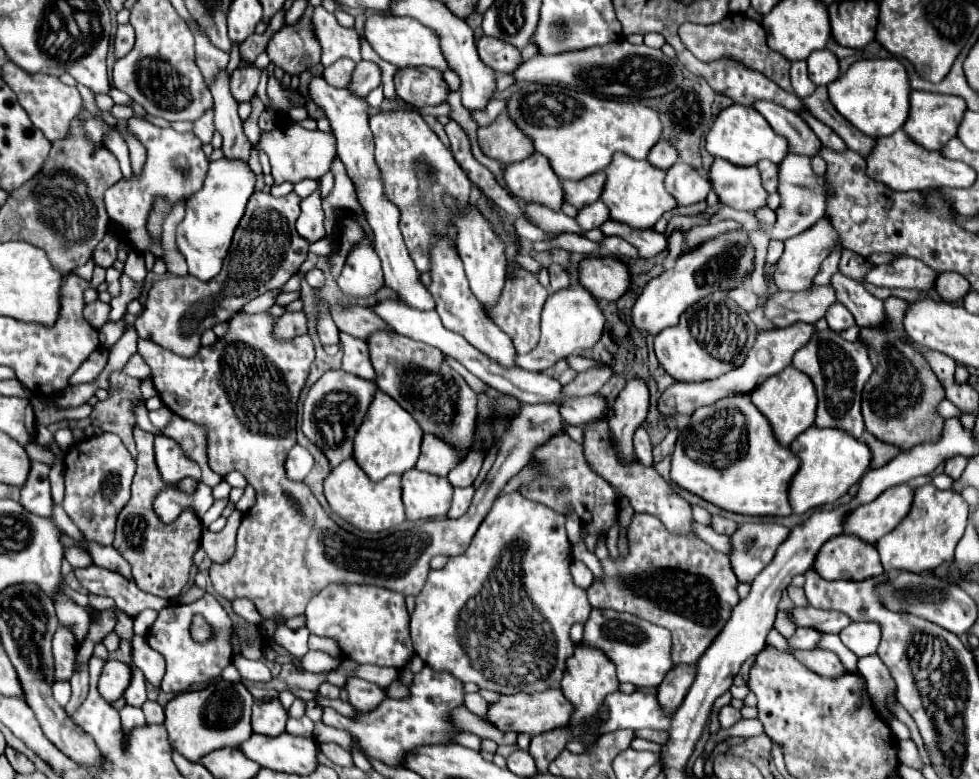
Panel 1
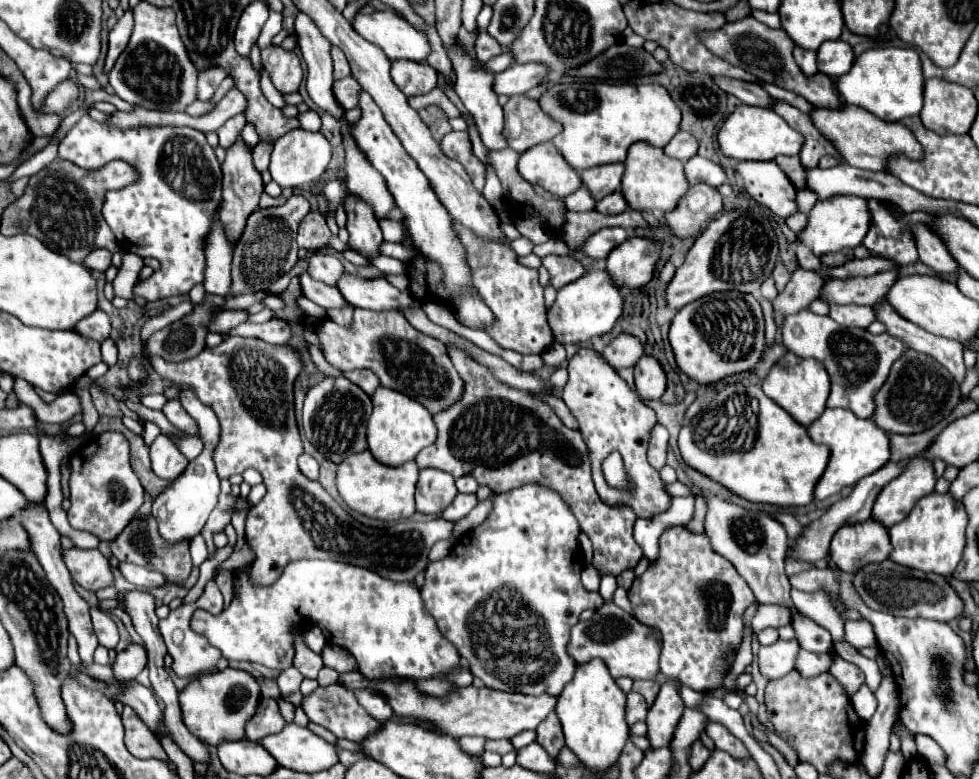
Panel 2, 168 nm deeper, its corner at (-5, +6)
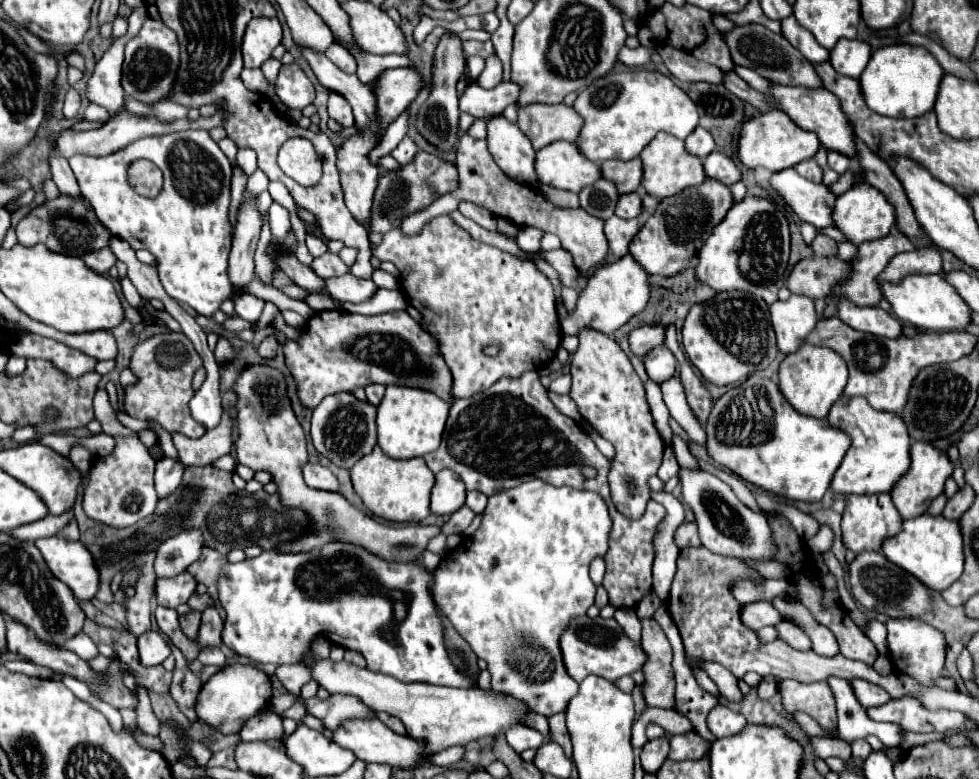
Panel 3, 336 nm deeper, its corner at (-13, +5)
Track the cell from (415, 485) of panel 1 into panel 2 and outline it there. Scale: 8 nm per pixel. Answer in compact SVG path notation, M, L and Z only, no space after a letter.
M420 469L416 483L416 511L440 515L456 497L454 477L440 469Z

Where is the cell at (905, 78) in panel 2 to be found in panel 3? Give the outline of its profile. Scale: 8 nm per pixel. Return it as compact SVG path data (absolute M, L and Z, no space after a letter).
M892 44L872 52L872 58L860 76L860 84L864 100L874 112L890 118L916 118L934 108L942 76L942 66L924 46Z

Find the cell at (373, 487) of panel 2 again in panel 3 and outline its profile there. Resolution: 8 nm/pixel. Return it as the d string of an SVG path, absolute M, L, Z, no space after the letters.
M376 444L374 450L362 456L350 470L356 494L364 506L376 516L390 522L420 522L430 514L430 490L434 486L434 474L422 458L394 460L382 452Z

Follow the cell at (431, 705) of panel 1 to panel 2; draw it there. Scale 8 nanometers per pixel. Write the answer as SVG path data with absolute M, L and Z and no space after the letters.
M328 685L328 687L318 687L314 693L306 695L302 701L302 707L306 711L306 715L310 717L312 723L318 723L322 727L326 727L328 731L332 731L336 737L342 735L342 739L350 739L356 743L364 743L364 739L368 739L368 735L372 735L374 731L380 731L380 723L376 723L376 719L372 719L358 703L352 691L348 691L342 685Z

